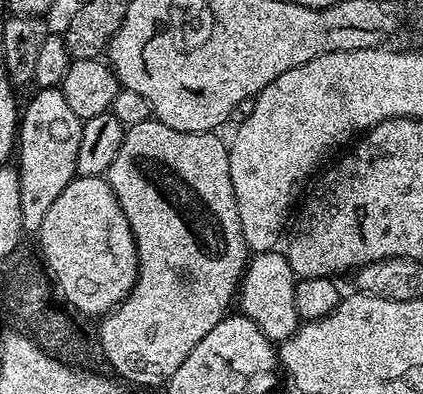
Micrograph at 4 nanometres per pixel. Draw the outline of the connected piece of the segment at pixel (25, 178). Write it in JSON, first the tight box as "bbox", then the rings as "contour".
{"bbox":[16,117,78,233],"contour":[[[20,117],[20,130],[16,136],[16,159],[17,155],[22,229],[26,233],[37,233],[48,209],[52,209],[52,201],[60,197],[60,193],[74,178],[72,161],[78,161],[78,154],[74,151],[74,145],[48,143],[46,129],[42,129],[42,125],[30,125],[30,117]]]}

